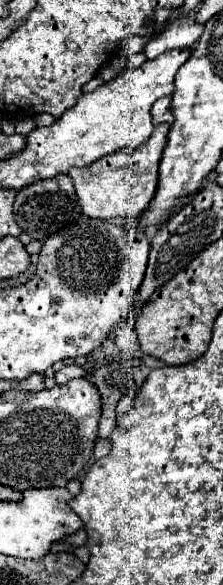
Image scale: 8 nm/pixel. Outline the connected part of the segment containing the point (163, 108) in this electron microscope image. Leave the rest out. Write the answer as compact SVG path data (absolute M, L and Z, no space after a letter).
M161 97L155 101L153 109L151 109L151 115L153 115L153 125L159 125L159 123L173 123L173 113L171 113L171 97Z

